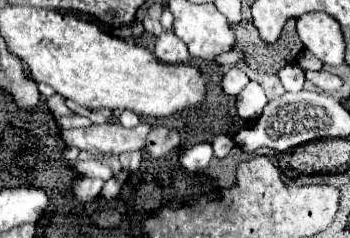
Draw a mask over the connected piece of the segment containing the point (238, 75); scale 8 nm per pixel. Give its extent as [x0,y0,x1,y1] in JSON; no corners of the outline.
[222,67,250,95]

